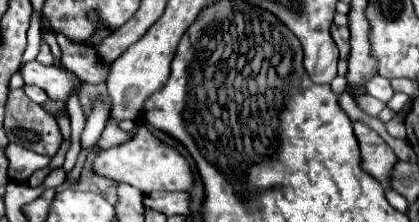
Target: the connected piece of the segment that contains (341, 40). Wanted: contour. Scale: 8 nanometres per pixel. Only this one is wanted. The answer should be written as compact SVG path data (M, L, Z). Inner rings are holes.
M333 22L333 24L331 25L331 35L333 40L337 44L340 59L345 58L345 56L350 51L350 33L348 27L339 27Z

